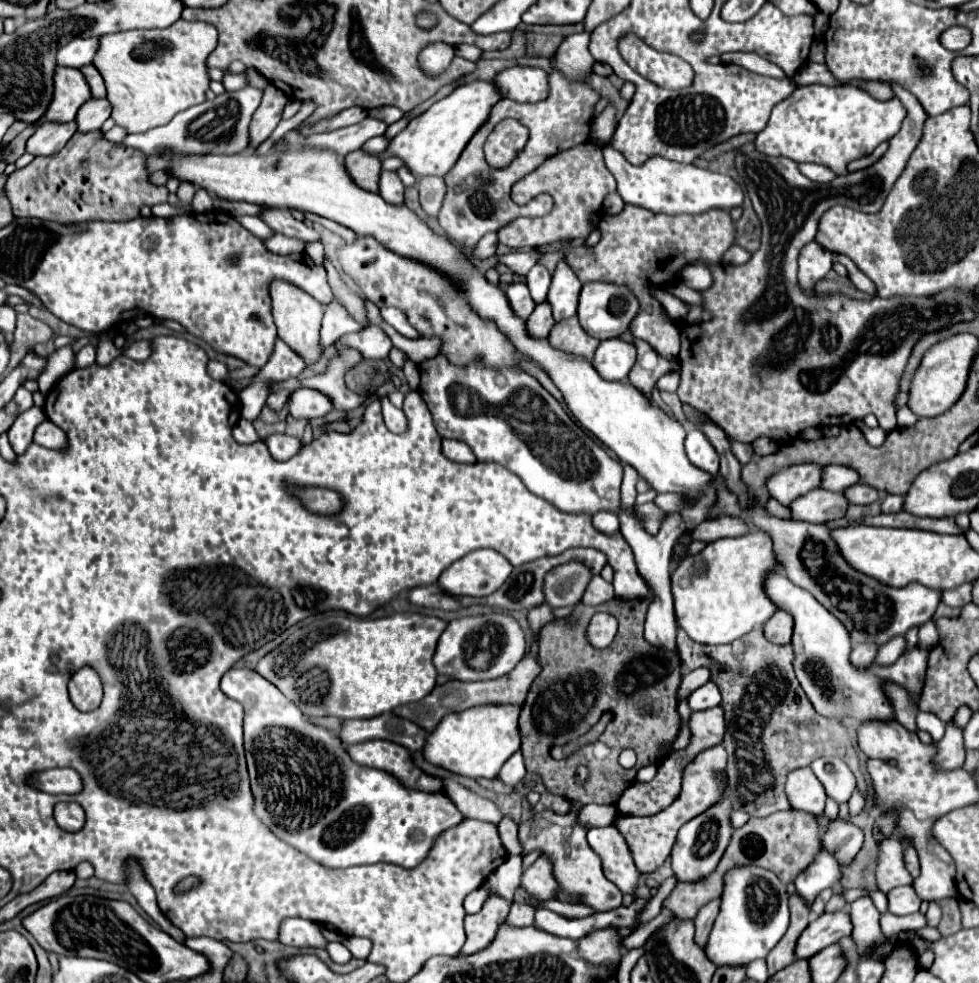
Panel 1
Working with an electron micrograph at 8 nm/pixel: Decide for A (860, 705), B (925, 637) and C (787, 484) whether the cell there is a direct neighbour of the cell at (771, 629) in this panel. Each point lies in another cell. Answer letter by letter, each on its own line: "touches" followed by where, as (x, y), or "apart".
A: touches (792, 619)
B: apart
C: apart

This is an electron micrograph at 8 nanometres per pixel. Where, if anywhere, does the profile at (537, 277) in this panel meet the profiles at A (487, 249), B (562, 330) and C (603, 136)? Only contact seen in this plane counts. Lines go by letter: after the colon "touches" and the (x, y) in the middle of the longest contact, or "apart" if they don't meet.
A: apart
B: apart
C: apart

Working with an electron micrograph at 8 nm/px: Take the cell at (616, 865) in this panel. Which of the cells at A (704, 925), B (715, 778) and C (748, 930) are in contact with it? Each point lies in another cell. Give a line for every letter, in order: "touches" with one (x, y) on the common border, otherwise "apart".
A: apart
B: touches (628, 848)
C: apart

